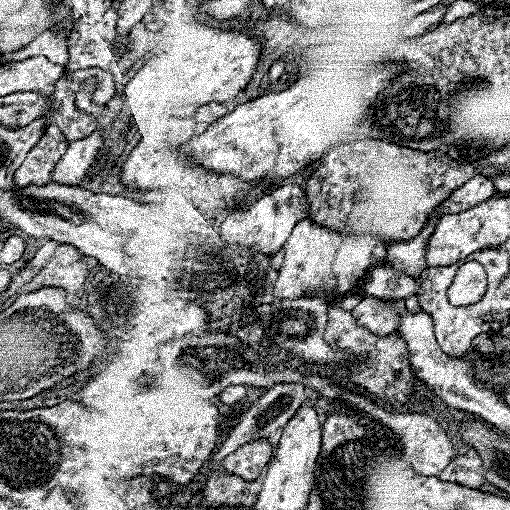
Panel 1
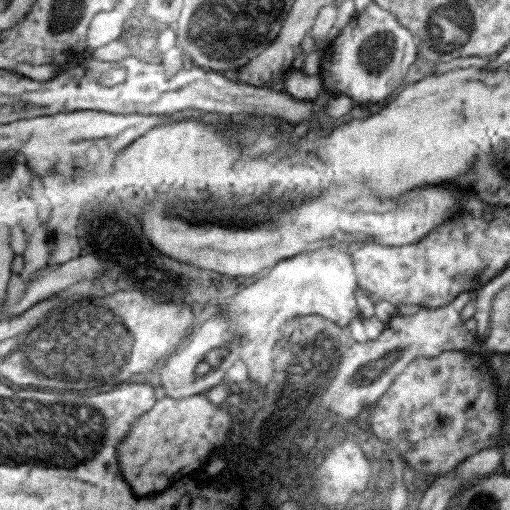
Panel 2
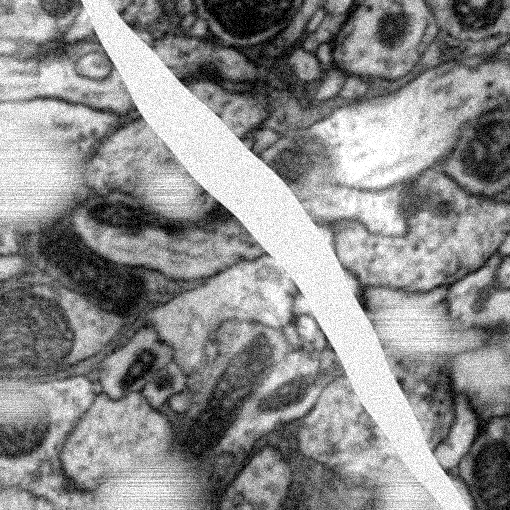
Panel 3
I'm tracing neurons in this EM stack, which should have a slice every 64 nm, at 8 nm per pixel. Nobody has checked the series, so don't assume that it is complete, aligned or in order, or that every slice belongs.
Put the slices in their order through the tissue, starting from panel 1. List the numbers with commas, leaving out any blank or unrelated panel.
1, 3, 2

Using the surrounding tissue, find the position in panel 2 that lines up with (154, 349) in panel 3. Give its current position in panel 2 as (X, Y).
(216, 346)

